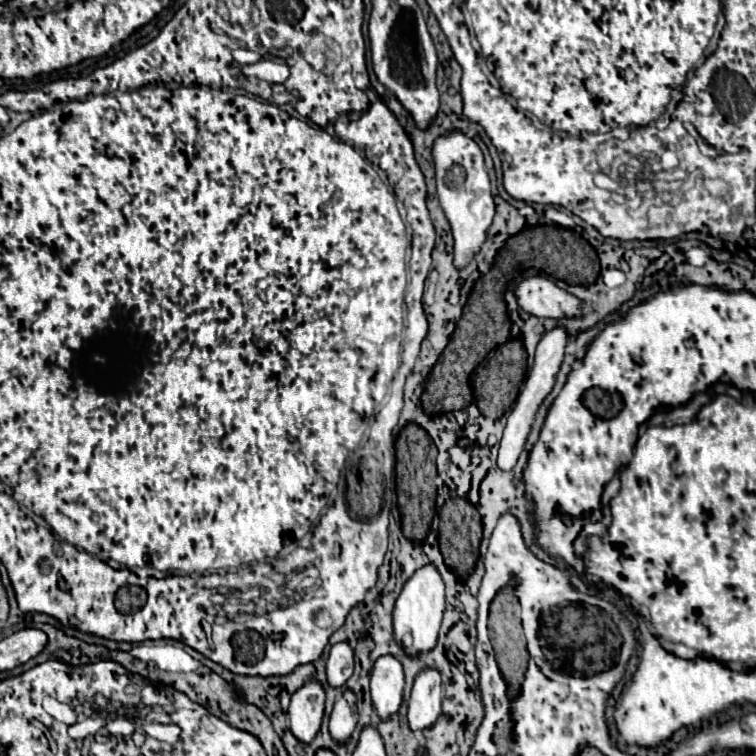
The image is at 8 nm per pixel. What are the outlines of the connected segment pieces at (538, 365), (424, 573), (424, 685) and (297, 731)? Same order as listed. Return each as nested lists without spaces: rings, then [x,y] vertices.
[[[556,327],[552,331],[548,331],[542,341],[538,343],[538,349],[536,349],[536,357],[534,357],[534,367],[530,371],[530,375],[526,377],[524,381],[524,387],[516,399],[516,403],[512,405],[510,413],[508,413],[508,423],[506,423],[506,429],[504,429],[504,437],[500,441],[500,453],[498,453],[498,467],[502,471],[512,471],[520,453],[524,451],[524,445],[526,445],[526,439],[530,435],[530,429],[534,425],[534,419],[536,419],[536,413],[538,413],[538,407],[542,405],[544,397],[552,391],[554,387],[554,379],[556,379],[556,373],[560,369],[560,363],[564,359],[564,353],[566,353],[566,345],[568,345],[568,335],[562,327]]]
[[[426,565],[418,569],[404,585],[394,607],[394,641],[408,655],[420,655],[432,651],[438,643],[438,631],[444,613],[444,583],[436,567]]]
[[[424,669],[412,687],[408,701],[408,725],[412,731],[434,727],[442,713],[442,681],[434,669]]]
[[[308,681],[292,695],[288,717],[290,731],[298,741],[310,743],[316,737],[324,717],[324,689],[318,681]]]

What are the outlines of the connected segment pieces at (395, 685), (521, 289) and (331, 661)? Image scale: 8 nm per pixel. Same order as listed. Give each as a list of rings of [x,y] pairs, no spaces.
[[[380,657],[374,663],[370,675],[370,691],[372,703],[380,717],[380,721],[388,721],[394,713],[398,713],[402,705],[402,691],[404,691],[404,671],[402,665],[392,657]]]
[[[542,273],[522,277],[520,283],[514,287],[514,295],[518,299],[518,305],[534,317],[564,319],[584,315],[584,301],[564,291]]]
[[[336,643],[330,649],[328,663],[326,663],[326,673],[328,673],[328,683],[332,687],[344,687],[346,681],[354,673],[354,653],[348,643]]]

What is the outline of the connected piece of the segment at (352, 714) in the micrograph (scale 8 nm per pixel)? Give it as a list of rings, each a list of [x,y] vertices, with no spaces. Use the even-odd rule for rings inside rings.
[[[344,691],[342,699],[334,703],[334,711],[330,715],[330,735],[336,743],[348,743],[358,723],[356,711],[356,695],[352,691]]]

